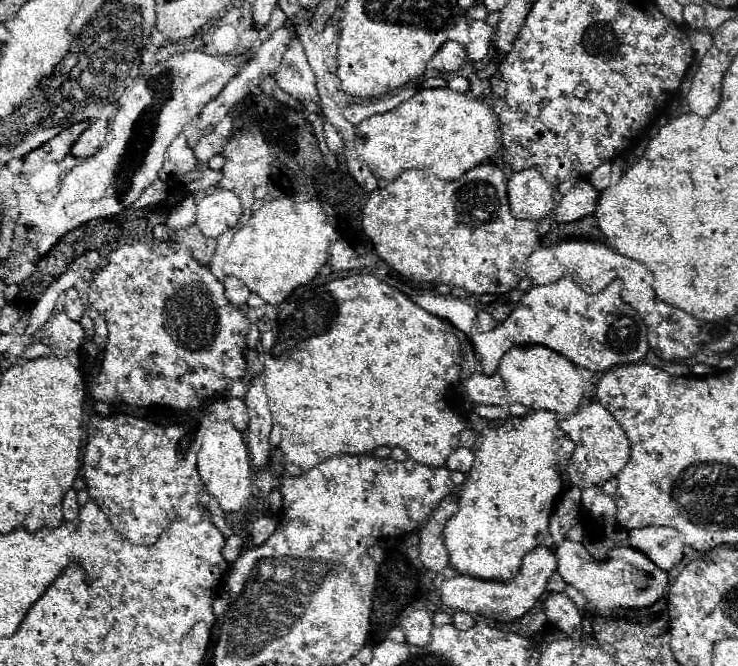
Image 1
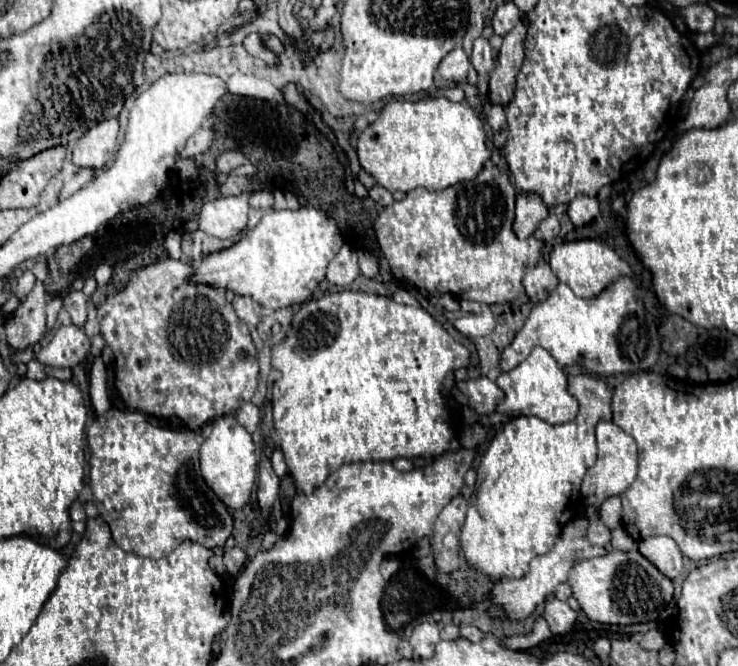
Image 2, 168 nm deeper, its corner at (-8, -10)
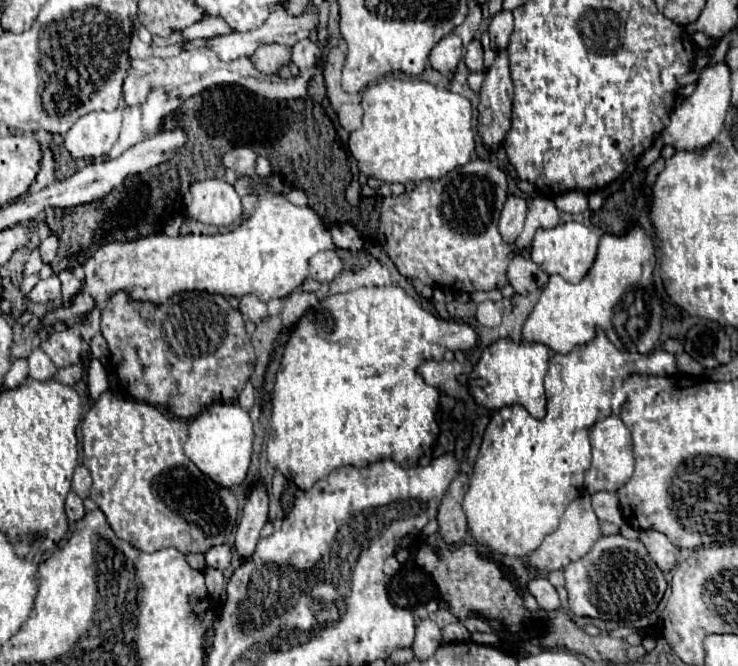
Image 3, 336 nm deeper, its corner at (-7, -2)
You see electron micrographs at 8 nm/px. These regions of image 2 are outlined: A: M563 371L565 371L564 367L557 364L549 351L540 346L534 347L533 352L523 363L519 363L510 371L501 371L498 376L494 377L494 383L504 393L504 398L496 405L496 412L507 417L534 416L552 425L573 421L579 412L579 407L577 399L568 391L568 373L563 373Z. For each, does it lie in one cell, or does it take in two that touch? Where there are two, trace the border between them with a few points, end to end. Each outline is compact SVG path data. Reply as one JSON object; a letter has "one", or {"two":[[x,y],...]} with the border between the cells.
{"A":"one"}

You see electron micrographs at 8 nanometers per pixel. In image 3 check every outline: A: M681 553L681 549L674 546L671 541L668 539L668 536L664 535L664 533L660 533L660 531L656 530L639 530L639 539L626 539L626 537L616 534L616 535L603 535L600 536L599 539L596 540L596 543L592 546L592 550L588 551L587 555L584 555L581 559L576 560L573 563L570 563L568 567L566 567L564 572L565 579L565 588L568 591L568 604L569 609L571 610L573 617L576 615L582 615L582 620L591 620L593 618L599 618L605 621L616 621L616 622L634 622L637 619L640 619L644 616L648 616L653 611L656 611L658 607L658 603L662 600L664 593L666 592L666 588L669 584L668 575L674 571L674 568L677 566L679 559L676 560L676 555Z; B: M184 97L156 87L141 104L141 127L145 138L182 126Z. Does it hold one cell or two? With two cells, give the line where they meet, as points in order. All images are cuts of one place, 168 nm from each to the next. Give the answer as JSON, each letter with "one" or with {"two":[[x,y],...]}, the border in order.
{"A":{"two":[[638,540],[651,558],[666,576]]},"B":"one"}

